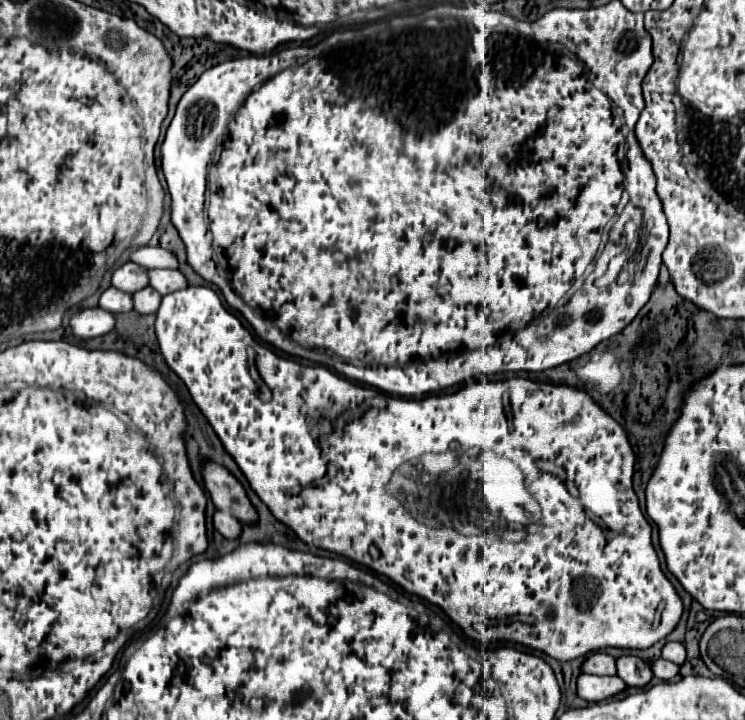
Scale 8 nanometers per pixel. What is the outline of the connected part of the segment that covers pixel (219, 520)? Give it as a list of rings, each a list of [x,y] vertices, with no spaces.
[[[216,510],[212,516],[212,522],[214,522],[214,528],[222,536],[226,536],[226,538],[238,538],[240,536],[240,522],[232,514]]]

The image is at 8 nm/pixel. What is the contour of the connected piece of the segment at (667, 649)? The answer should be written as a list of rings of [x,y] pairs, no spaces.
[[[666,642],[660,656],[662,656],[664,660],[674,662],[674,664],[682,664],[684,658],[686,658],[686,648],[684,648],[684,644],[680,644],[680,642]]]

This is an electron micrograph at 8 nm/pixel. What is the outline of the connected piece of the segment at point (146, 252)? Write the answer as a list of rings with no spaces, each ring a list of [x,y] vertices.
[[[140,246],[130,254],[130,260],[144,266],[144,268],[178,268],[178,260],[174,254],[170,256],[168,250],[152,248],[152,246]]]

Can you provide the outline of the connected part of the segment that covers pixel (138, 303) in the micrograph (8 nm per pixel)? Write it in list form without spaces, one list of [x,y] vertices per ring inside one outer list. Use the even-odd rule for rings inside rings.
[[[146,286],[146,288],[138,290],[132,298],[134,298],[134,310],[136,310],[138,314],[152,314],[152,312],[158,310],[162,296],[160,296],[154,288]]]

